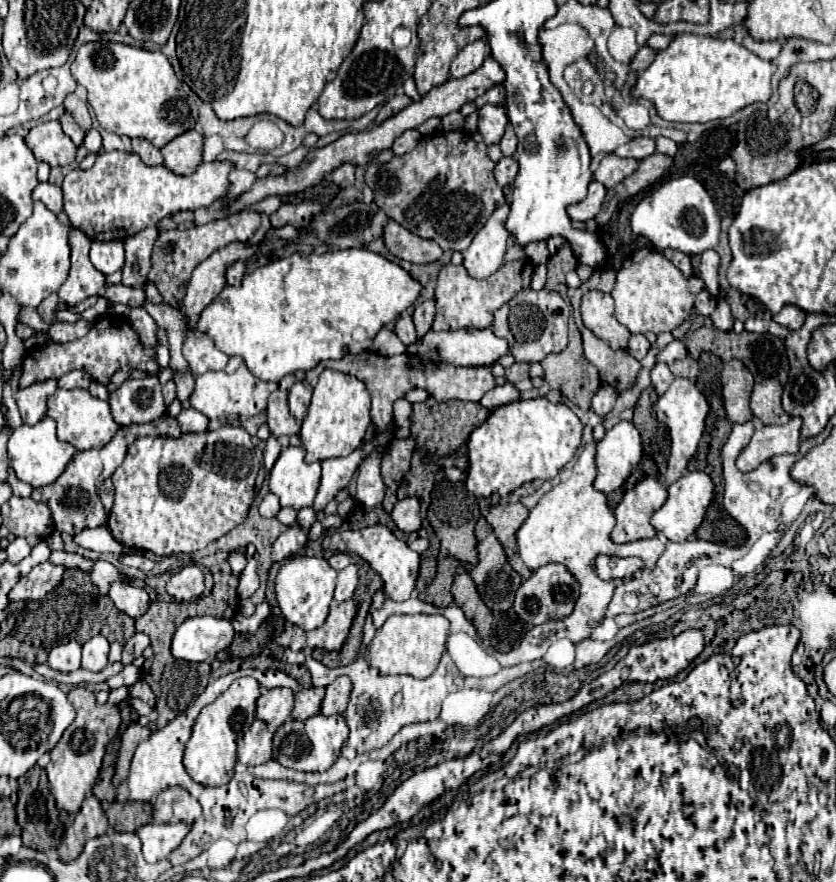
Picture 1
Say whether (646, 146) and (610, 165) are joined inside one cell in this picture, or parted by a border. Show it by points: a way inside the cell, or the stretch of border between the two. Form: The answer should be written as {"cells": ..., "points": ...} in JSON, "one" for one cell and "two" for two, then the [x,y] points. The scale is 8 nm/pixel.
{"cells":"two","points":[[614,153],[618,157],[637,159],[639,162]]}

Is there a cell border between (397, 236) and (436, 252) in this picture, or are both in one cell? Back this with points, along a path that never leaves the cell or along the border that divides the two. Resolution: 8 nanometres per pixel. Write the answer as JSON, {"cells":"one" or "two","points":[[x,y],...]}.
{"cells":"one","points":[[417,248]]}

